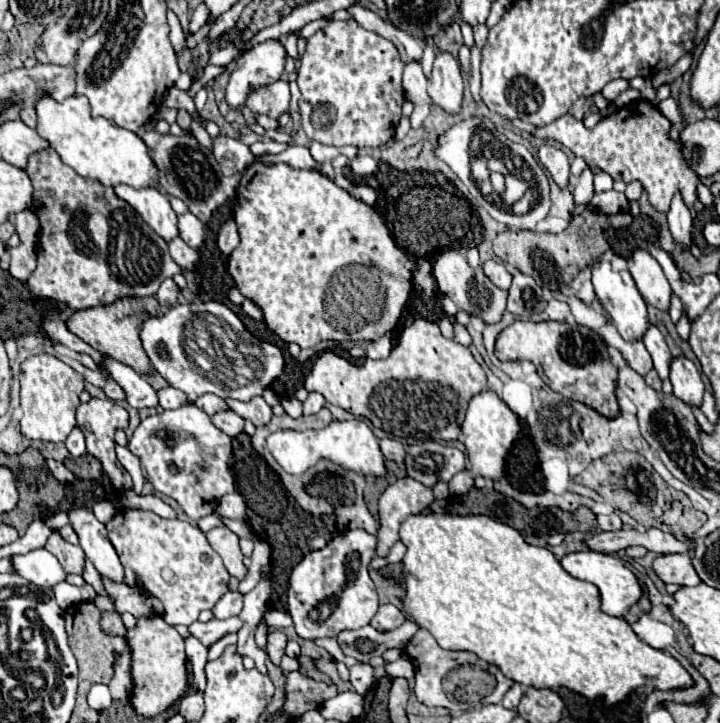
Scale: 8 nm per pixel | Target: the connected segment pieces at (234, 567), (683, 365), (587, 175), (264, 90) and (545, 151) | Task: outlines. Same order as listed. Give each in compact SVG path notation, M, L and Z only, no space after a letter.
M218 526L218 528L212 528L210 532L206 532L206 538L208 538L210 546L222 558L230 576L236 576L238 580L242 580L246 576L246 568L242 564L244 556L238 546L238 536L232 530L228 530L226 526Z
M674 356L670 364L670 382L674 386L674 396L678 396L690 406L702 404L704 384L692 360L684 356Z
M586 166L582 170L582 174L578 176L576 180L576 188L574 188L574 202L576 204L582 204L582 202L588 202L592 196L594 196L594 184L592 184L592 170L590 166Z
M276 80L268 86L252 88L246 96L246 106L252 112L266 114L270 118L280 118L288 110L290 102L290 90L286 80Z
M542 144L538 150L538 160L552 174L552 178L558 186L566 186L566 182L570 178L570 164L568 164L566 154L560 148L556 148L552 144Z

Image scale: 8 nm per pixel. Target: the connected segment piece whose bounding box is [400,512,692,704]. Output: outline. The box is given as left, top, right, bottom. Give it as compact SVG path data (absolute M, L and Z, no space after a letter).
M412 514L408 516L402 526L400 526L400 542L406 546L406 556L402 560L404 568L402 568L402 588L406 592L406 596L402 598L402 606L406 610L406 614L410 618L414 618L414 622L422 628L428 628L432 632L432 636L436 638L436 642L446 648L446 650L470 650L474 654L478 654L478 658L492 662L496 666L500 666L500 670L504 672L504 676L508 676L514 682L520 682L522 686L536 686L536 688L558 688L558 686L566 686L572 692L584 694L588 700L594 700L598 696L604 698L606 704L616 704L622 702L632 690L642 688L642 686L654 686L658 690L668 690L668 688L686 688L692 686L692 678L690 674L680 666L680 662L676 658L672 658L670 654L664 654L662 650L650 648L648 644L644 644L634 630L628 626L628 622L624 618L612 618L606 616L600 610L600 594L596 590L594 584L572 578L562 566L560 562L554 558L554 554L546 548L540 546L532 546L526 544L526 540L522 538L522 534L498 520L492 520L488 516L458 516L458 514Z

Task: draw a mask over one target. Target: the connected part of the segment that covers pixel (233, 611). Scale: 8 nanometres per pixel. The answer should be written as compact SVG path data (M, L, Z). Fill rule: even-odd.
M226 592L218 604L212 608L214 612L214 618L230 618L230 616L238 616L240 610L242 610L242 602L244 602L244 594L240 592Z

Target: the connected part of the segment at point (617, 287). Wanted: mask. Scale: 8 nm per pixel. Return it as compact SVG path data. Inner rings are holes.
M596 260L594 264L590 264L590 270L592 270L592 284L594 284L594 290L596 290L596 298L600 300L600 304L608 310L610 318L614 320L614 326L616 330L620 332L620 336L624 340L628 340L630 336L634 338L642 338L646 326L648 326L648 314L646 314L646 302L642 298L642 294L638 292L636 288L636 282L634 278L630 276L628 270L620 270L616 272L612 268L612 264L608 260Z

